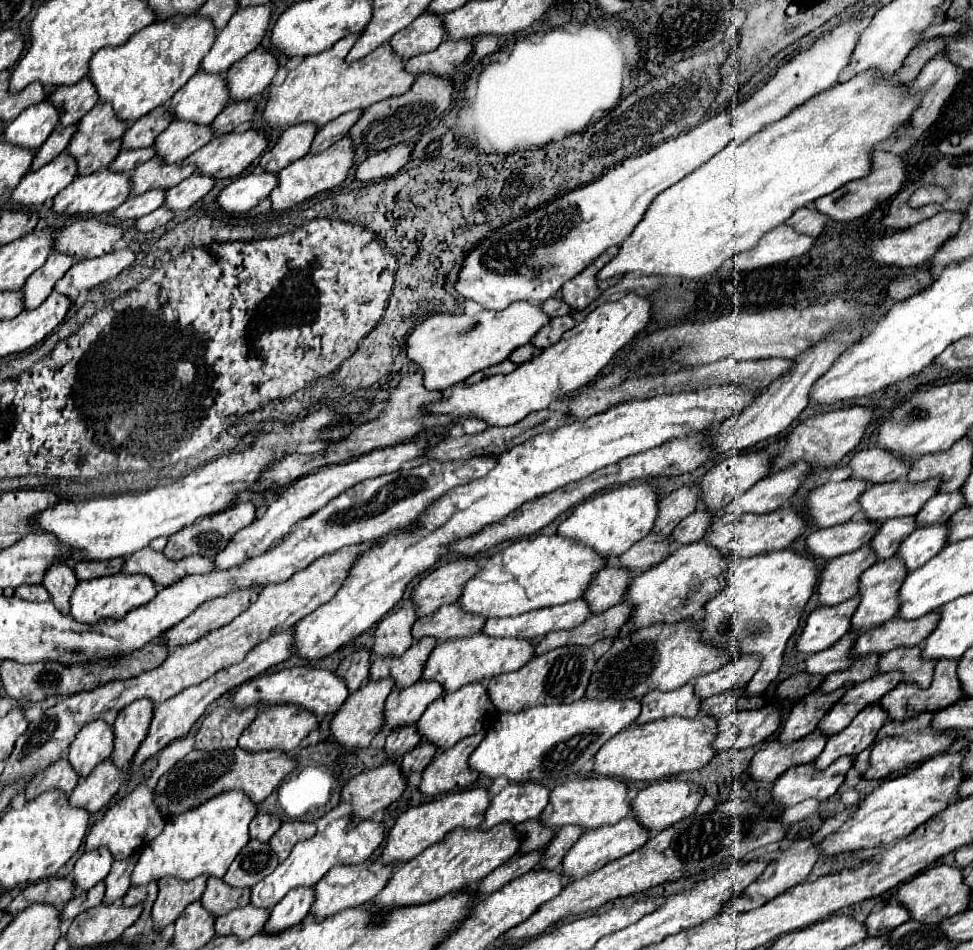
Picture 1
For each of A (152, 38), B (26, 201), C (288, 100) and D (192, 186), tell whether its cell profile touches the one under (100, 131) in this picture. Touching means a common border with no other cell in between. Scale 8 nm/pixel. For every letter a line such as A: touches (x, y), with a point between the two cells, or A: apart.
A: touches (115, 112)
B: touches (74, 158)
C: apart
D: apart

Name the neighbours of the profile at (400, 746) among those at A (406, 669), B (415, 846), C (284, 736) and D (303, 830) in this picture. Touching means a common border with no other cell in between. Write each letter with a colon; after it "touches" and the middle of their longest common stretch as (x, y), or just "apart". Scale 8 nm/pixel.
A: apart
B: apart
C: apart
D: apart

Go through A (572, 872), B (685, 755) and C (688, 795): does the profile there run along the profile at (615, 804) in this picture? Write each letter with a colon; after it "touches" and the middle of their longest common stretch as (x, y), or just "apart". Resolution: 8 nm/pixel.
A: touches (608, 825)
B: touches (611, 776)
C: touches (631, 806)

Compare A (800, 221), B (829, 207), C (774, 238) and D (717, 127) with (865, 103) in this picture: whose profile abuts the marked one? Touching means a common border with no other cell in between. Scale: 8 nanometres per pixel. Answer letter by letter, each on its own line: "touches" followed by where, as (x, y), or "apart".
A: touches (796, 211)
B: touches (851, 180)
C: touches (759, 240)
D: touches (715, 154)

